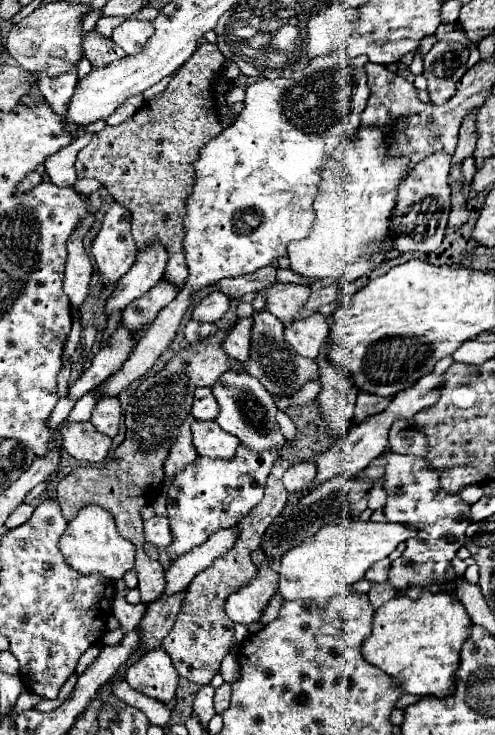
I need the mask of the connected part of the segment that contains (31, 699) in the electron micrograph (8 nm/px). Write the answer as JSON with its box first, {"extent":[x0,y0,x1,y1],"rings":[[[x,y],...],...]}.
{"extent":[13,690,43,718],"rings":[[[23,690],[15,704],[16,706],[13,708],[13,718],[16,718],[20,713],[26,711],[27,709],[34,709],[34,707],[41,700],[43,700],[43,698],[34,694],[33,692],[30,692],[30,690]]]}

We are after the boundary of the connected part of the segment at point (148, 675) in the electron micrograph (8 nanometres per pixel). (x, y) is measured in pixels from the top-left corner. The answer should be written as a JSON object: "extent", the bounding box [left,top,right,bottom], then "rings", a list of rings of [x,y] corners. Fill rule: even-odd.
{"extent":[126,648,178,704],"rings":[[[156,648],[146,652],[134,666],[126,670],[126,682],[134,690],[166,704],[176,698],[178,674],[166,650]]]}

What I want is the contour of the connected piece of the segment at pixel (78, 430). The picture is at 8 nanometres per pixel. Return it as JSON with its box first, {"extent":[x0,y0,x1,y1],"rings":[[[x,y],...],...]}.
{"extent":[60,422,112,462],"rings":[[[70,422],[60,424],[62,432],[62,448],[74,456],[76,460],[84,462],[102,462],[110,450],[112,438],[100,434],[90,422]]]}

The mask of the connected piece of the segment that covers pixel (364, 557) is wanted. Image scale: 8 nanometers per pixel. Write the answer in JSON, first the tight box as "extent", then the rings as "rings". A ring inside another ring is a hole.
{"extent":[280,520,416,606],"rings":[[[342,520],[338,524],[326,524],[314,536],[292,548],[280,560],[280,594],[284,600],[314,600],[318,606],[326,606],[336,594],[344,594],[354,582],[364,578],[364,572],[378,560],[390,556],[400,542],[416,536],[414,528],[396,522],[362,522]]]}

